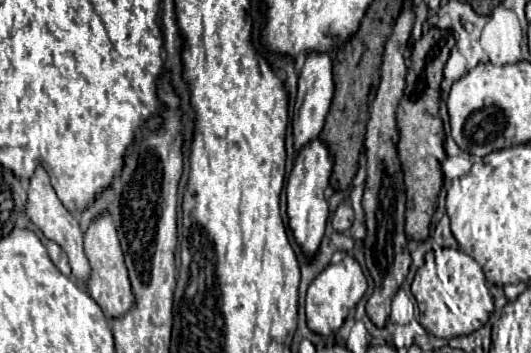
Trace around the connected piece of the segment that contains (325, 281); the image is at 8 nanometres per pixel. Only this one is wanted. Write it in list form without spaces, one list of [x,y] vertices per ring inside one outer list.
[[[345,253],[343,261],[339,261],[335,265],[327,265],[307,289],[305,311],[307,311],[309,329],[319,335],[329,335],[329,333],[337,331],[341,327],[341,323],[345,321],[345,317],[349,315],[349,311],[365,295],[365,291],[367,291],[367,279],[361,271],[361,265],[357,263],[357,259],[353,255]]]

